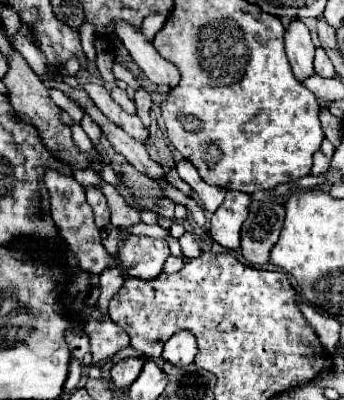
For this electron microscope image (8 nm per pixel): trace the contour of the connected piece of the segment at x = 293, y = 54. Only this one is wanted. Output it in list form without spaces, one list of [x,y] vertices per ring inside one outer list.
[[[291,20],[289,28],[285,30],[285,52],[297,80],[307,78],[307,74],[315,74],[311,70],[315,48],[311,42],[311,34],[301,20]]]

